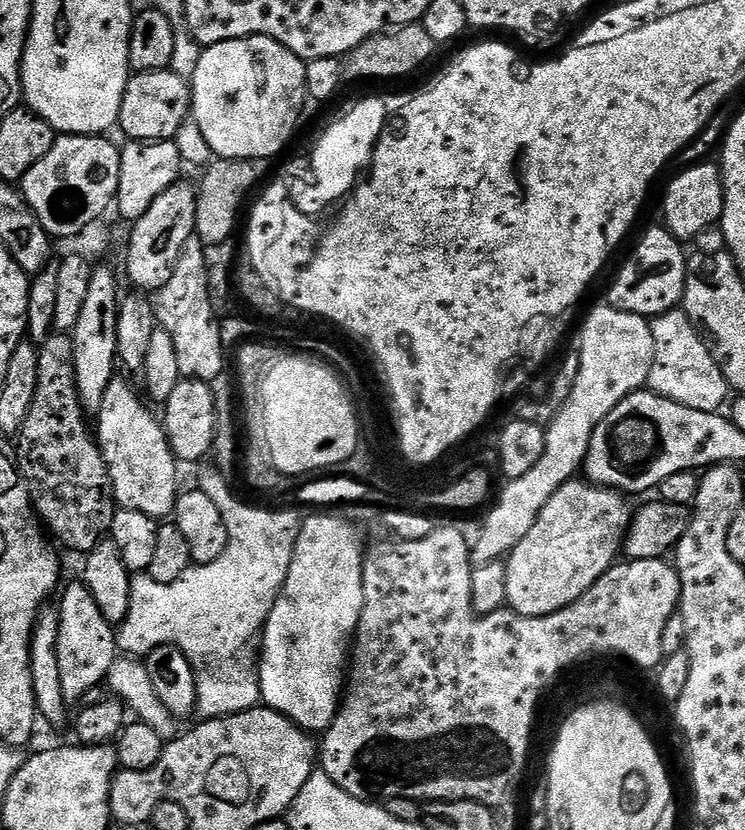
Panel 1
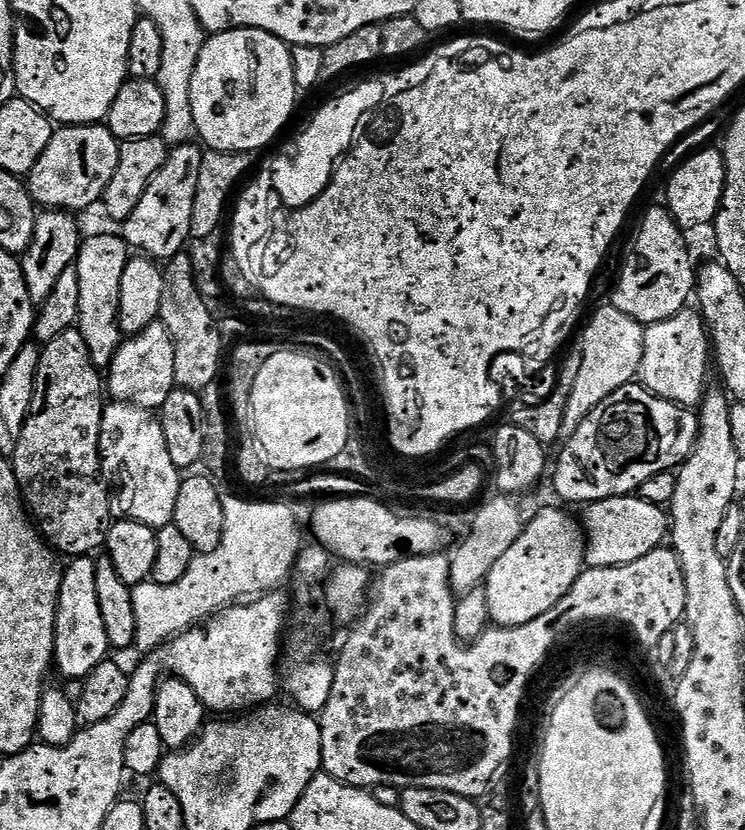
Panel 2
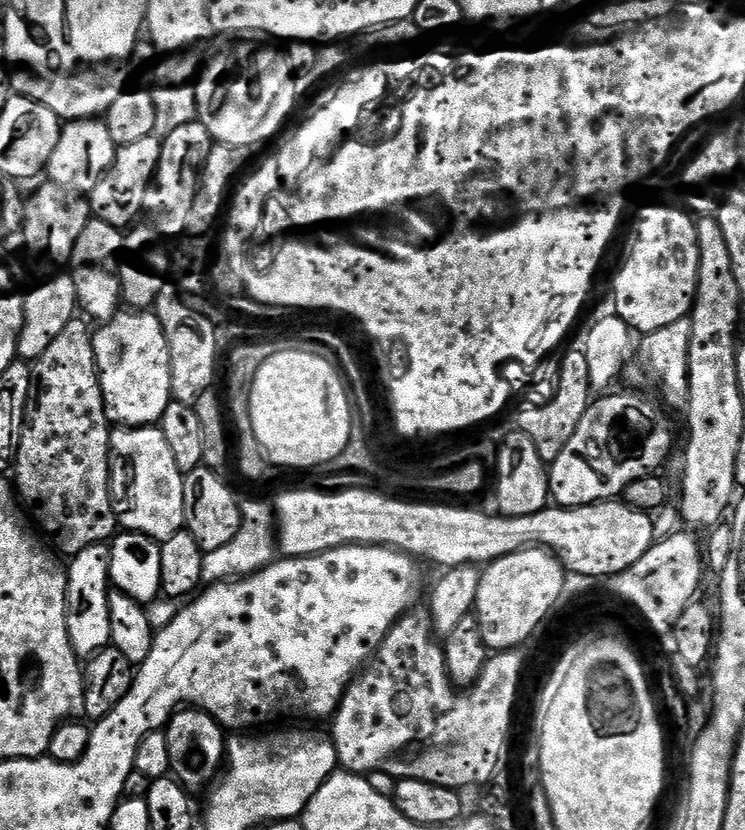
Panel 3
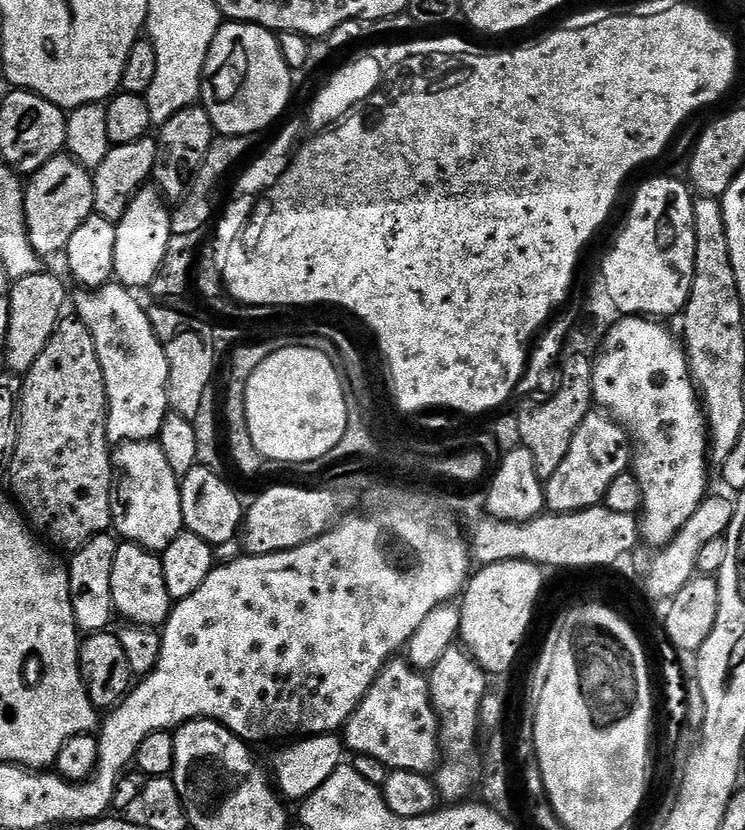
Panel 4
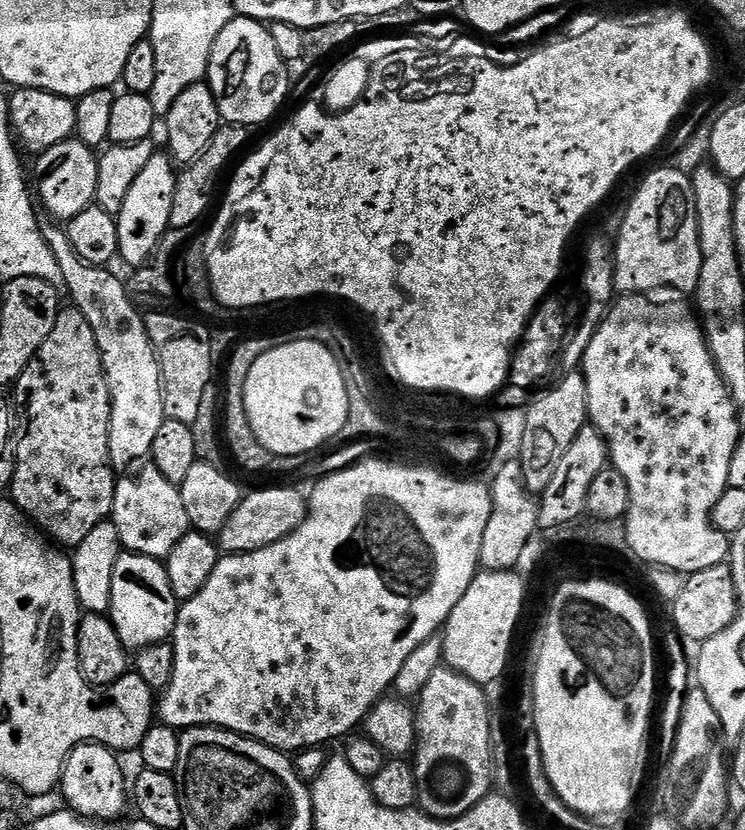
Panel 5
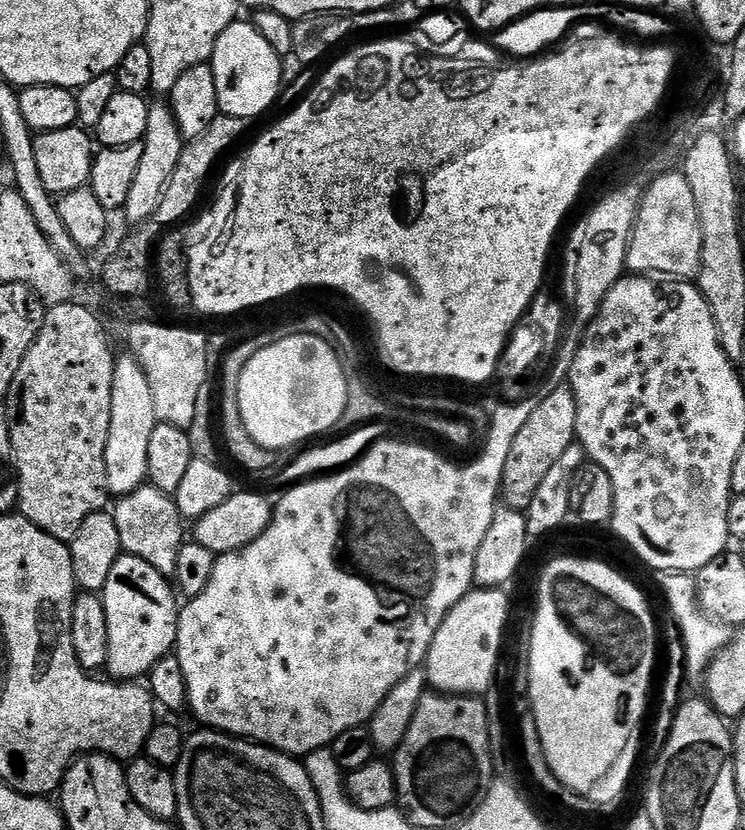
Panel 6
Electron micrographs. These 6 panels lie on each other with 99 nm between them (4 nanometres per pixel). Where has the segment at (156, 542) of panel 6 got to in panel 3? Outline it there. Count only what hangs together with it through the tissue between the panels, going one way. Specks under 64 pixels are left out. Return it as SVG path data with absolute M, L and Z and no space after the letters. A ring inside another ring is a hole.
M158 426L151 428L112 428L111 451L132 467L128 497L118 504L118 524L123 531L146 534L158 541L169 540L184 528L184 477Z

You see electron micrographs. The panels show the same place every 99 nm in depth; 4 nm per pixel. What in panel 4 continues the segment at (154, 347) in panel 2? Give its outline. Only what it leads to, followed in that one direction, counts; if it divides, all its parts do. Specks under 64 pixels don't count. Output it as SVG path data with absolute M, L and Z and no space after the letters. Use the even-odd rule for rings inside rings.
M109 282L101 288L77 291L75 315L90 330L102 366L108 395L108 438L113 445L127 444L130 440L156 440L162 430L162 422L170 411L168 406L168 375L166 350L154 334L154 326L148 317L148 308L135 300L133 293L119 282Z

